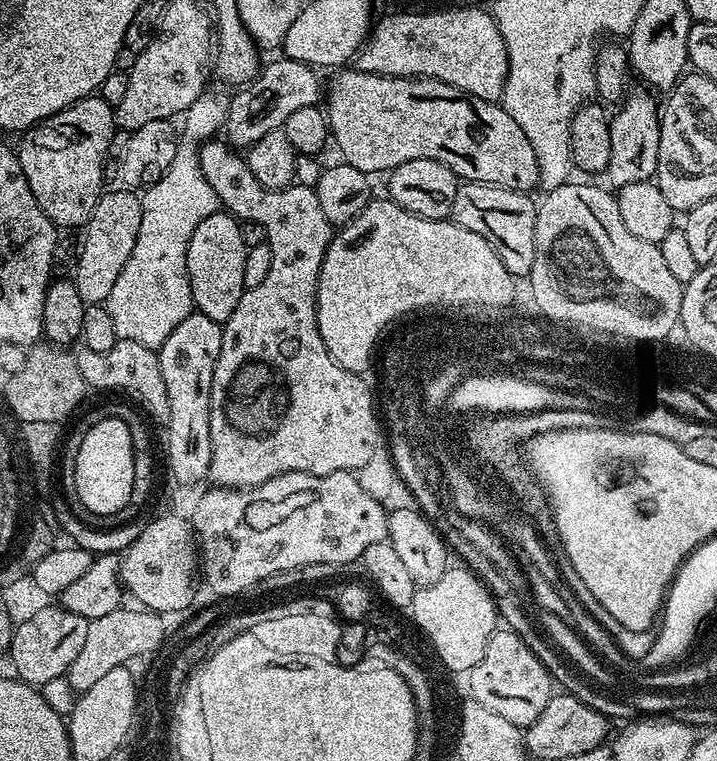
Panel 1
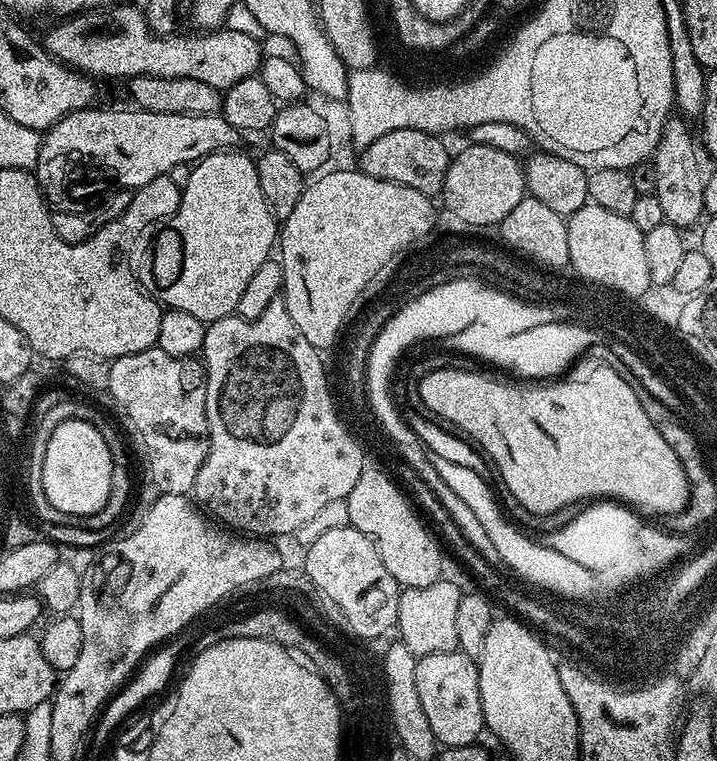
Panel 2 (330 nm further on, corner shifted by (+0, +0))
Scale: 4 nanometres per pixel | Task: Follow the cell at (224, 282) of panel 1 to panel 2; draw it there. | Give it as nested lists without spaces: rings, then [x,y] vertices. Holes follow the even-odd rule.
[[[221,150],[191,165],[186,186],[180,193],[180,205],[177,214],[180,220],[180,232],[184,232],[184,248],[188,248],[188,260],[184,260],[184,272],[180,272],[180,280],[164,292],[165,309],[186,310],[186,314],[194,314],[194,318],[211,322],[233,315],[238,306],[238,298],[246,291],[250,277],[258,271],[258,266],[270,258],[268,252],[278,244],[278,221],[266,202],[266,194],[262,194],[262,186],[258,182],[256,161],[241,150]]]

